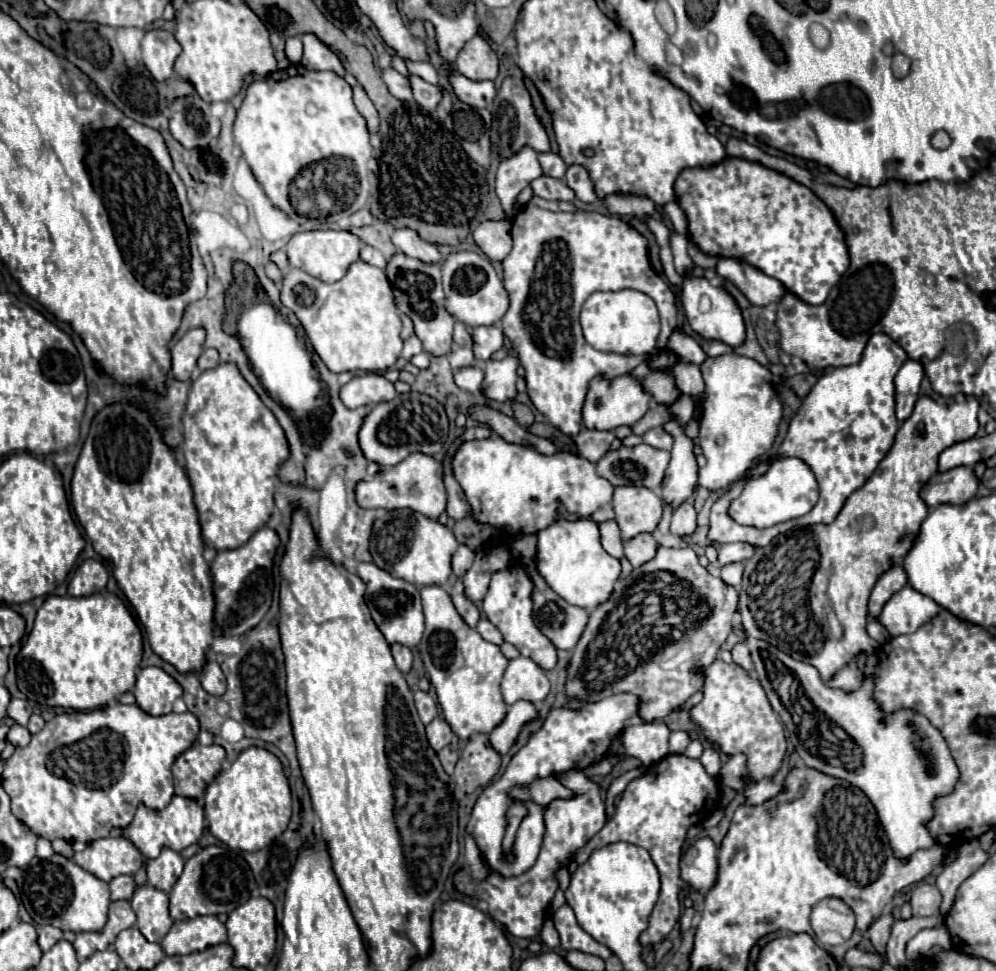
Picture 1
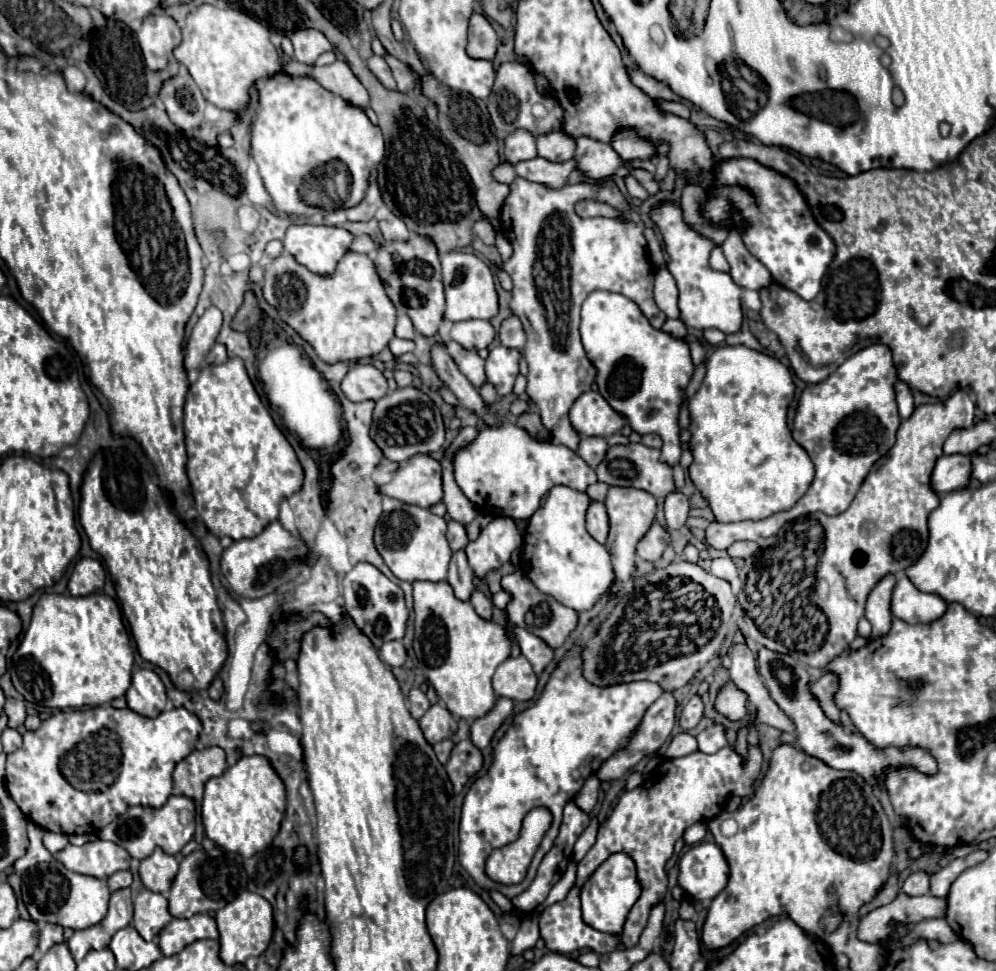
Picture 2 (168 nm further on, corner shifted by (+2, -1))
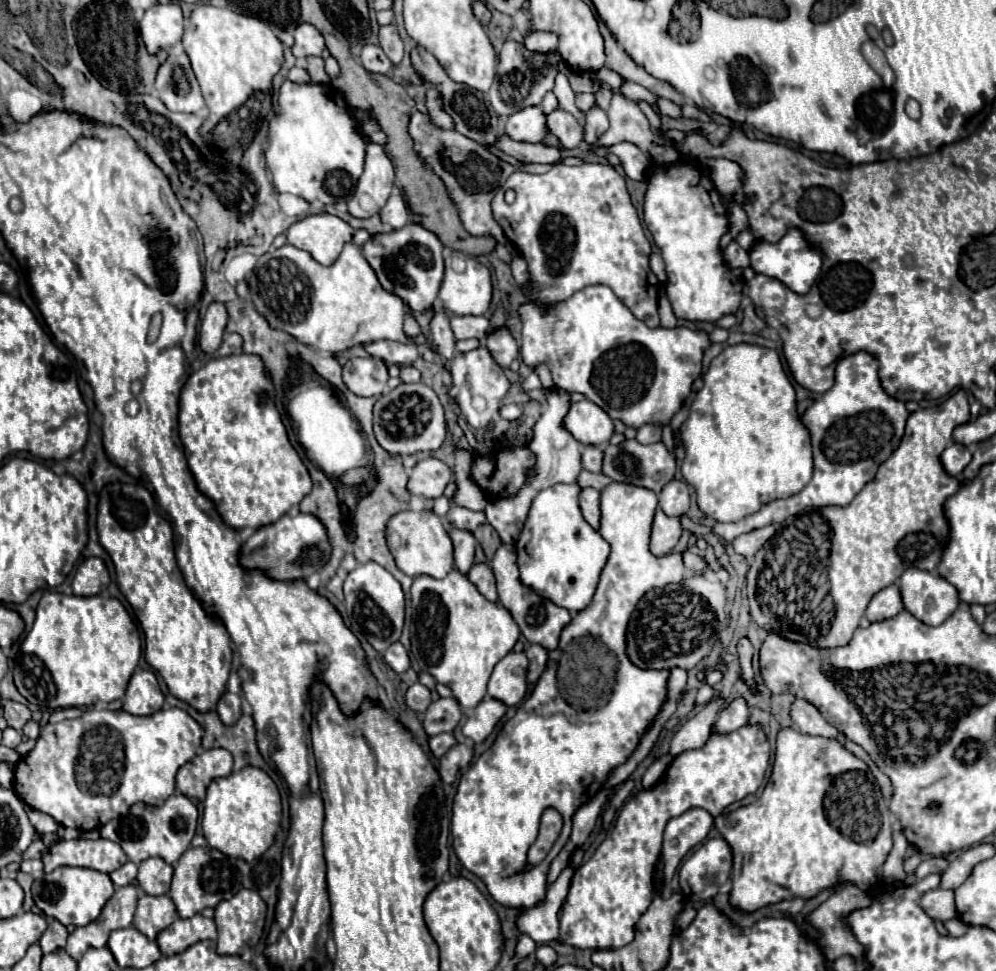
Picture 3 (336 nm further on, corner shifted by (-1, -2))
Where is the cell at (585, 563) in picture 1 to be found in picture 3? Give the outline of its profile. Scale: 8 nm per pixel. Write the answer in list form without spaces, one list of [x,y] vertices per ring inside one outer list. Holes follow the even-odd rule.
[[[559,483],[539,491],[533,499],[523,533],[515,543],[523,585],[571,613],[583,611],[591,605],[611,551],[609,543],[583,519],[579,493],[581,487],[577,483]]]

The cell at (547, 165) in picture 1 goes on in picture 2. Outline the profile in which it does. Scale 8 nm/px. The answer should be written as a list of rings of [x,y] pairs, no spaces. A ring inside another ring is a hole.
[[[562,128],[540,134],[536,142],[538,142],[538,156],[544,156],[546,160],[570,160],[576,150],[576,140]]]

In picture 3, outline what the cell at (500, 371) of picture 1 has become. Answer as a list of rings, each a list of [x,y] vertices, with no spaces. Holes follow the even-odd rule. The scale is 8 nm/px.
[[[509,329],[493,331],[489,335],[489,339],[487,339],[487,349],[489,349],[491,357],[495,357],[495,363],[501,369],[507,369],[511,365],[511,361],[517,359],[517,355],[519,355],[517,343],[515,343],[515,339],[513,339]]]

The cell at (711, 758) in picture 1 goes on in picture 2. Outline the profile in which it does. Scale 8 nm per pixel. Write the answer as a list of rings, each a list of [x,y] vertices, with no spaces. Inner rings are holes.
[[[710,724],[696,738],[698,738],[698,748],[706,754],[712,754],[718,752],[722,746],[726,746],[726,728],[722,724]]]

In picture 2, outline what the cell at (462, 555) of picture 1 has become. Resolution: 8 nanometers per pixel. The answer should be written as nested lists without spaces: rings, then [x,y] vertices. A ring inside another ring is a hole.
[[[450,520],[450,522],[448,522],[448,532],[446,532],[446,536],[448,536],[448,542],[450,542],[450,548],[452,548],[452,550],[462,550],[462,548],[466,548],[466,544],[468,544],[466,528],[464,528],[464,524],[460,524],[460,522],[456,522],[456,520]]]

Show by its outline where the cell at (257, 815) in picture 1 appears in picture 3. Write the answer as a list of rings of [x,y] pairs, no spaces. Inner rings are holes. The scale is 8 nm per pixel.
[[[247,765],[237,773],[211,781],[207,787],[207,799],[203,801],[201,829],[213,849],[251,863],[275,841],[275,833],[281,825],[281,813],[281,795],[273,779],[263,769]]]

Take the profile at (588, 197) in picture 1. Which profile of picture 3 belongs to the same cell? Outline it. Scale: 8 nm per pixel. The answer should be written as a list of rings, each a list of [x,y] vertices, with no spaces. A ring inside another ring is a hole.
[[[597,105],[585,115],[585,141],[587,143],[597,143],[597,139],[609,129],[609,121],[603,109]]]

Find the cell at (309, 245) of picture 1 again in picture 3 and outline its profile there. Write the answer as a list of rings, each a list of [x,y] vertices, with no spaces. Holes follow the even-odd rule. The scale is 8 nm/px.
[[[329,213],[309,215],[287,229],[287,243],[307,251],[321,265],[333,265],[351,237],[353,229]]]

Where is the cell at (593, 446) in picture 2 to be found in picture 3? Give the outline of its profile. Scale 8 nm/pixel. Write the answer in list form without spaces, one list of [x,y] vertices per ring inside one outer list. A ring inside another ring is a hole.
[[[585,445],[583,447],[583,467],[593,473],[601,473],[601,461],[603,461],[603,449],[595,445]]]

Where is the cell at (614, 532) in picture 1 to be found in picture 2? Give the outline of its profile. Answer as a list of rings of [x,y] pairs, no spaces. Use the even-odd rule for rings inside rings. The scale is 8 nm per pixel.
[[[590,500],[588,512],[586,512],[586,530],[590,532],[590,536],[594,540],[598,540],[600,544],[606,542],[608,536],[608,514],[606,514],[606,506],[602,502]]]

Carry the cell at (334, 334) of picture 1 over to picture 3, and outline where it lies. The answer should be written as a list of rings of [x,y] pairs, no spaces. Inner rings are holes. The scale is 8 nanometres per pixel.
[[[353,243],[343,247],[341,257],[331,265],[319,265],[307,251],[283,245],[259,257],[249,279],[251,299],[257,311],[271,327],[287,331],[297,341],[331,355],[355,345],[367,345],[383,339],[405,343],[403,317],[405,303],[385,291],[361,249]]]

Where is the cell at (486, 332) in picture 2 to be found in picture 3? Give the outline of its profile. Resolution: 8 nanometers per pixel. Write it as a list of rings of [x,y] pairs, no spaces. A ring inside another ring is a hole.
[[[453,317],[451,319],[451,329],[455,333],[457,341],[463,339],[479,339],[485,341],[487,333],[491,331],[491,323],[485,317]]]

